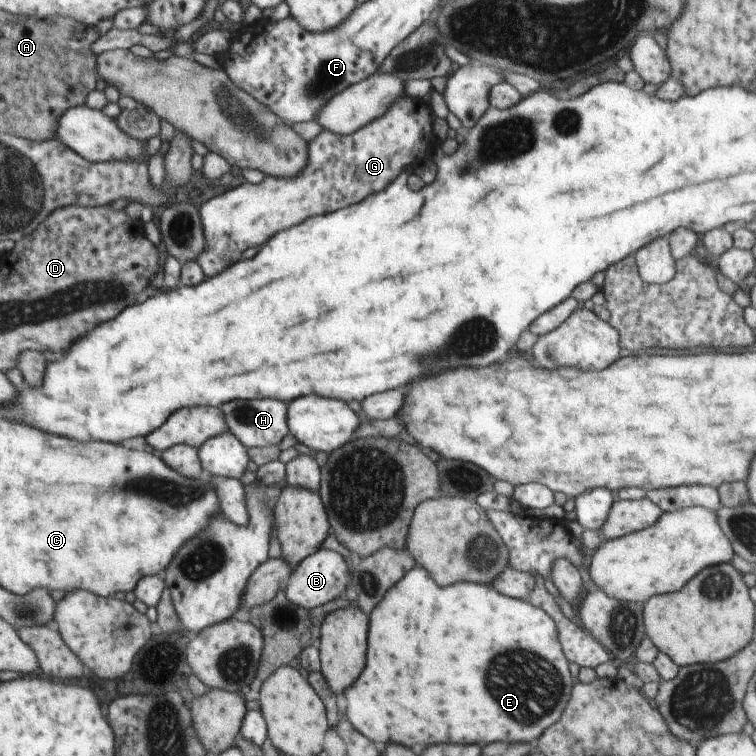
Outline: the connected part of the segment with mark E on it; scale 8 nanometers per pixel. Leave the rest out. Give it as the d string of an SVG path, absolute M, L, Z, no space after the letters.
M415 564L406 574L391 586L369 614L369 629L367 634L368 658L366 668L360 674L358 682L346 690L346 715L352 726L359 730L368 740L379 747L396 744L404 745L412 750L416 744L488 744L498 743L530 743L535 744L539 736L562 716L568 706L575 679L568 669L568 661L558 640L557 626L542 609L532 606L527 600L515 599L499 593L494 587L474 583L454 583L448 588L438 588L430 573Z

